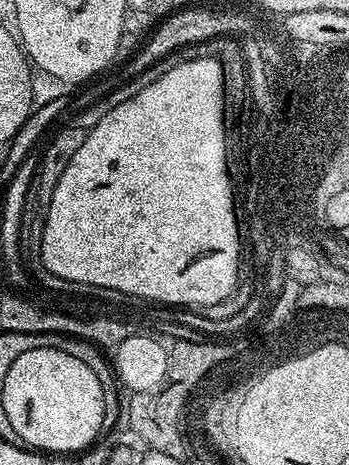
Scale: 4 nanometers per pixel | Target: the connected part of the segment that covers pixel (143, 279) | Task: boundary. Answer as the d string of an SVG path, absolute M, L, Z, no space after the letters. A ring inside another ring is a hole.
M214 57L185 61L177 65L177 69L169 69L165 77L158 77L157 81L153 81L153 85L146 85L145 89L141 89L129 101L106 108L103 111L104 115L95 124L90 124L85 142L81 144L81 149L77 149L77 153L73 153L69 165L65 165L65 173L61 173L61 181L57 181L57 189L53 189L53 201L49 201L49 213L45 217L39 254L41 267L44 267L43 271L46 274L55 274L65 281L119 290L123 294L135 295L155 305L217 300L225 293L232 280L230 274L211 275L218 263L230 265L236 256L236 233L230 220L225 217L229 207L227 175L221 173L221 133L225 130L224 74L225 67L222 67ZM167 263L188 263L192 275L167 275Z

